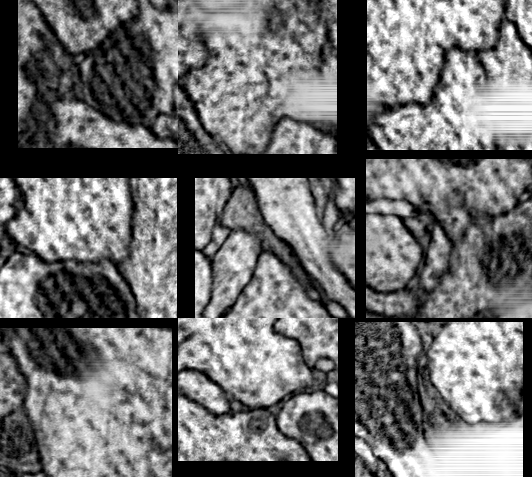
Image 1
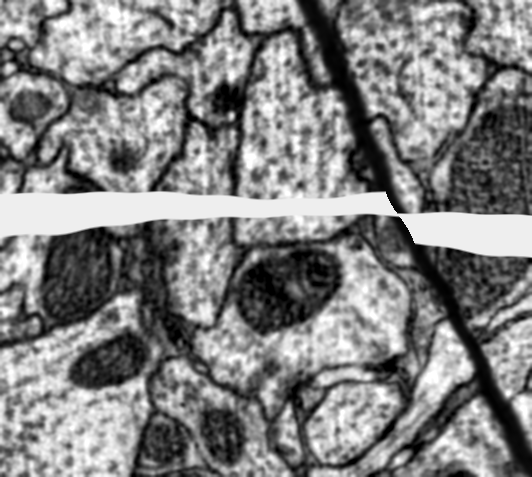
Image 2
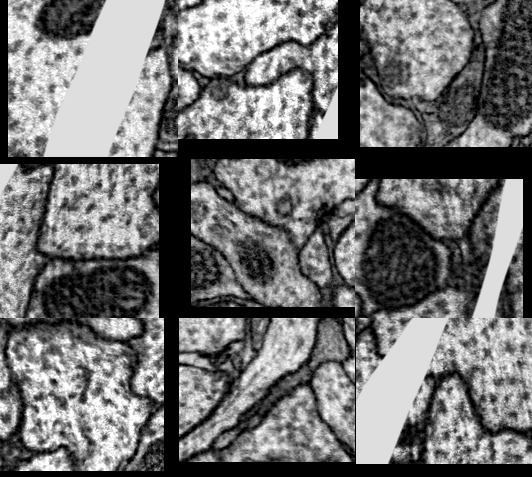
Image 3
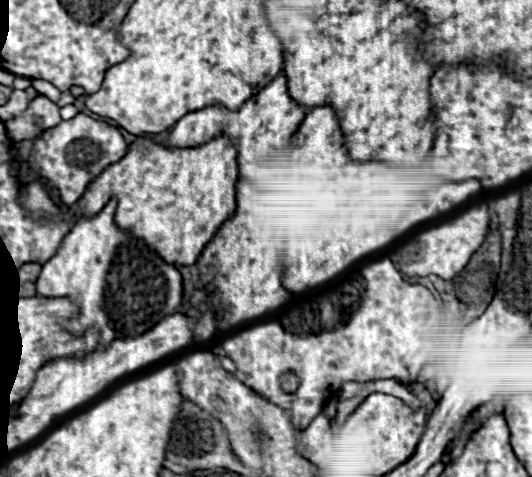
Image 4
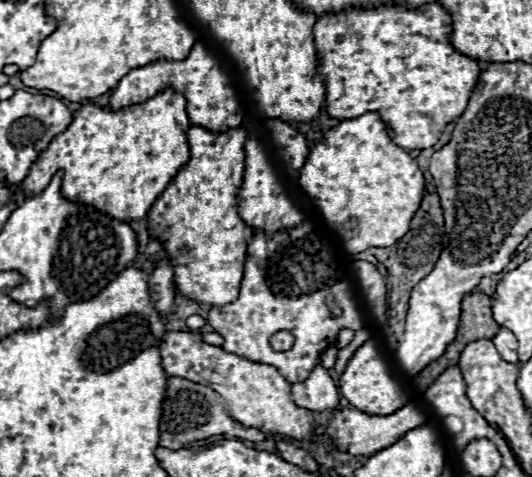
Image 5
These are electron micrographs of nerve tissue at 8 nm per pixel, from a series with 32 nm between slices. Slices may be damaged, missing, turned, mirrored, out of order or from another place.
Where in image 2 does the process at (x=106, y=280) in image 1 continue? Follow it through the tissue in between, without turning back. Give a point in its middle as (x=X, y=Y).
(x=308, y=304)

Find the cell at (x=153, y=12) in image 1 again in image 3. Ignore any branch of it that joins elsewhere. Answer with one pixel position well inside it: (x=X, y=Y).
(x=386, y=258)

